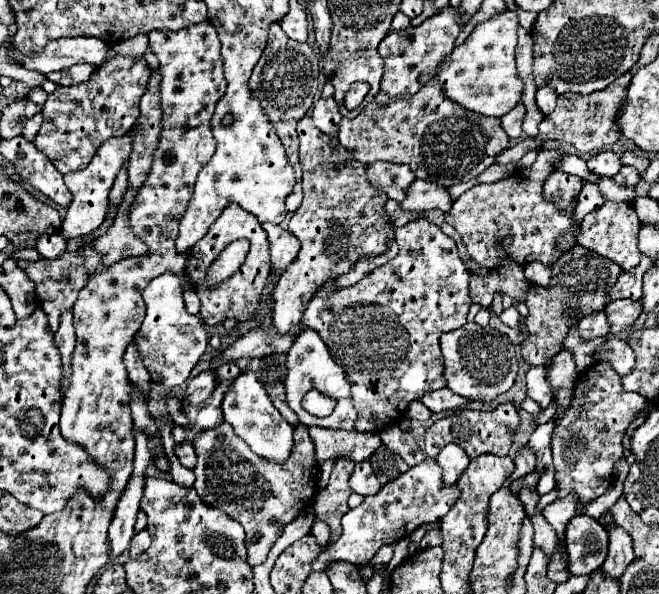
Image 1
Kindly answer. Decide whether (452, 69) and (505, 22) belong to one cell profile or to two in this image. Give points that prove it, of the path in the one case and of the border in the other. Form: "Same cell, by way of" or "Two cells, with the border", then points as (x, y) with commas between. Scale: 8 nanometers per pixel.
Same cell, by way of (478, 49), (488, 31)

